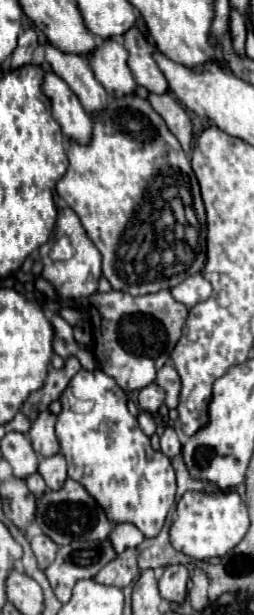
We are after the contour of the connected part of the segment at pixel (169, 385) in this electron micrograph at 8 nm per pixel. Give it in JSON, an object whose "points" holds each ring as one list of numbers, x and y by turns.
{"points":[[166,364,158,370,156,374,156,384,166,392,166,406,172,410,178,406,178,396,180,396,180,376,178,372]]}

